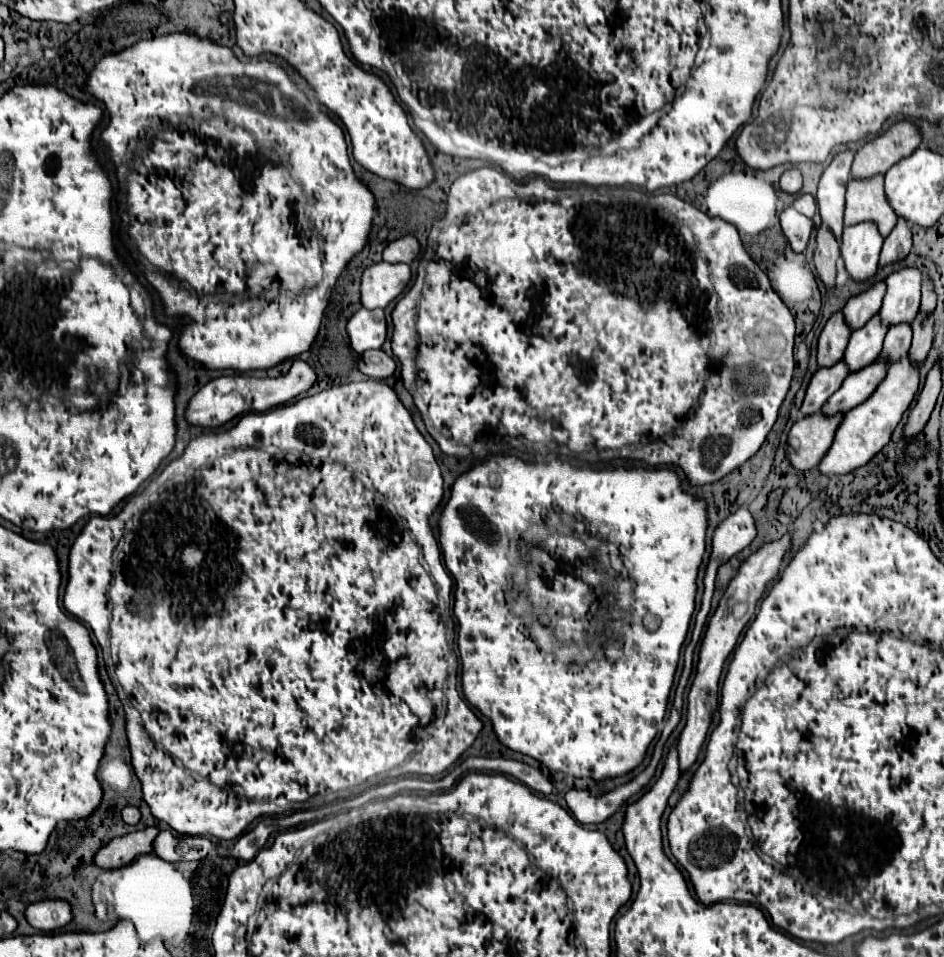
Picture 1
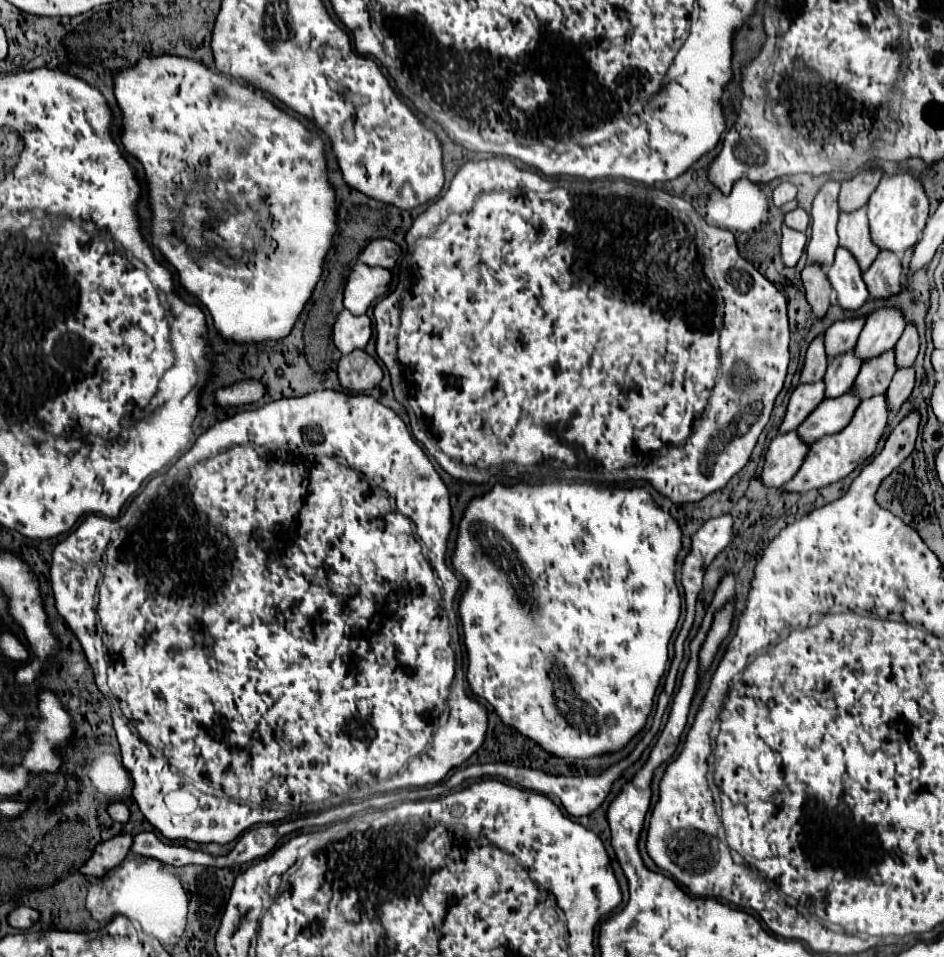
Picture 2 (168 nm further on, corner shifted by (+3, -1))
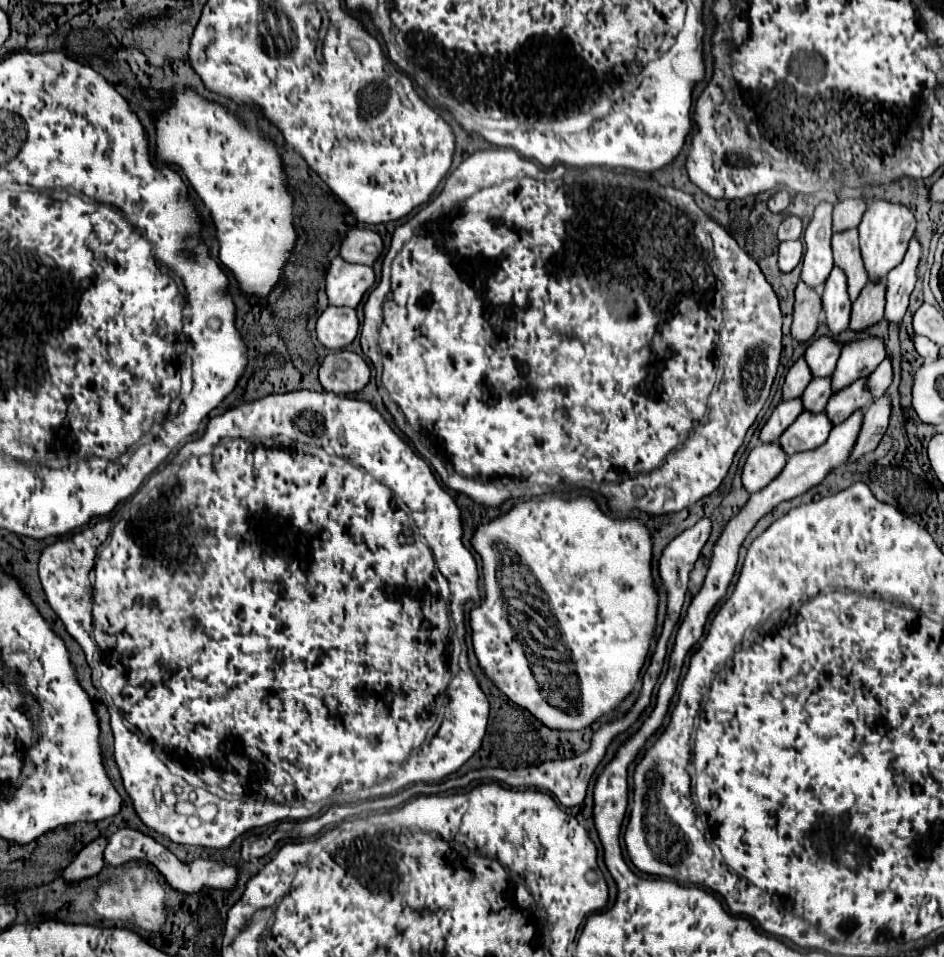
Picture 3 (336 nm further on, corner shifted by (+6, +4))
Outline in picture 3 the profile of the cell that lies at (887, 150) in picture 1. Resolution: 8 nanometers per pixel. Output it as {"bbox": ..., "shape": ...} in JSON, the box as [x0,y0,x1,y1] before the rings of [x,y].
{"bbox":[833,198,865,232],"shape":[[[861,198],[857,200],[843,200],[833,210],[833,230],[845,232],[851,228],[857,228],[861,222],[861,216],[865,212],[865,202]]]}

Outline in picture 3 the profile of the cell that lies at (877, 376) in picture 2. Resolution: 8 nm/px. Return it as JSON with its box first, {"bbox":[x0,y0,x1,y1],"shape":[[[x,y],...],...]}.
{"bbox":[825,380,873,426],"shape":[[[857,380],[851,386],[843,388],[841,392],[837,392],[835,396],[829,398],[825,414],[829,416],[829,420],[833,422],[833,426],[841,424],[843,420],[847,420],[855,410],[859,408],[867,408],[873,402],[873,396],[863,388],[865,380]]]}

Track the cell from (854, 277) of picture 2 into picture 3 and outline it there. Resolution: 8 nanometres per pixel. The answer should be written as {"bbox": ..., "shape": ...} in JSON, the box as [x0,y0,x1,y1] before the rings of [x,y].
{"bbox":[821,268,851,336],"shape":[[[833,268],[833,272],[829,274],[829,278],[823,286],[823,294],[821,294],[823,310],[827,316],[825,322],[827,322],[827,328],[831,330],[833,336],[841,334],[849,326],[851,300],[847,296],[847,282],[845,280],[847,280],[845,274],[839,268]]]}

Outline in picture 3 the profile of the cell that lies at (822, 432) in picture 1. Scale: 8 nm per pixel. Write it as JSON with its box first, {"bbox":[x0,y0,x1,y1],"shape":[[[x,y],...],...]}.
{"bbox":[741,442,787,494],"shape":[[[777,442],[759,444],[751,450],[741,470],[741,482],[749,494],[765,488],[785,466],[787,456]]]}

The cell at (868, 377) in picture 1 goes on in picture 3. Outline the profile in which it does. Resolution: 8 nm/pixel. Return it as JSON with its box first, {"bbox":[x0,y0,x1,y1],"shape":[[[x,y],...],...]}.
{"bbox":[779,412,833,456],"shape":[[[803,412],[779,438],[779,444],[783,448],[783,452],[787,456],[793,456],[797,452],[805,452],[805,450],[813,450],[817,446],[821,446],[829,432],[831,432],[833,424],[829,422],[829,418],[825,416],[825,412],[821,414],[811,414],[811,412]]]}

